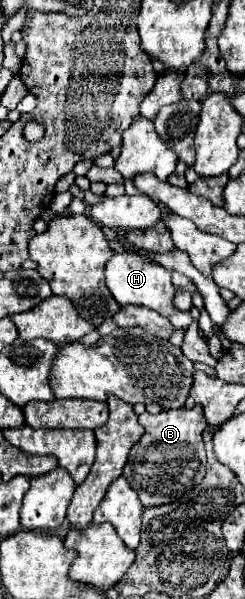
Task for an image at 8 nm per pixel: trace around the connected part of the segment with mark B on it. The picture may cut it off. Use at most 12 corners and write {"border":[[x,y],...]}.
{"border":[[203,408],[143,412],[123,468],[145,508],[205,476]]}

